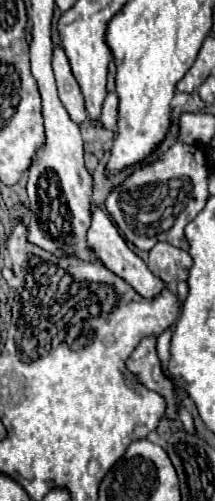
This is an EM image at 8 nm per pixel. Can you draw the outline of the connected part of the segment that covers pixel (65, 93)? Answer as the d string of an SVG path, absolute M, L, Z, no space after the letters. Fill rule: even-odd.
M62 47L54 49L52 69L54 69L54 75L56 75L60 101L64 103L70 119L76 121L76 123L82 123L88 117L88 113L84 109L84 97L82 97L80 87L78 87L72 71L70 71L70 65L68 65L68 59L66 59Z

